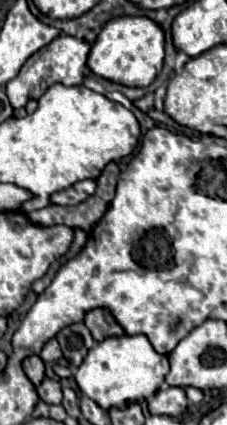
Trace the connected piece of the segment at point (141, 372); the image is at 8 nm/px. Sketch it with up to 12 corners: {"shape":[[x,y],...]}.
{"shape":[[146,336],[98,342],[74,378],[100,408],[154,396],[168,364]]}

